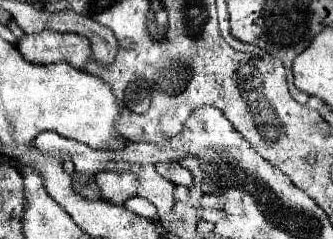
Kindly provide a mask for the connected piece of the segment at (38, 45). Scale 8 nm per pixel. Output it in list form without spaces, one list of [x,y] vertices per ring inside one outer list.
[[[44,30],[40,34],[24,36],[16,48],[20,54],[34,64],[54,64],[68,62],[74,68],[84,68],[90,60],[90,40],[82,34],[72,32],[52,32]]]

